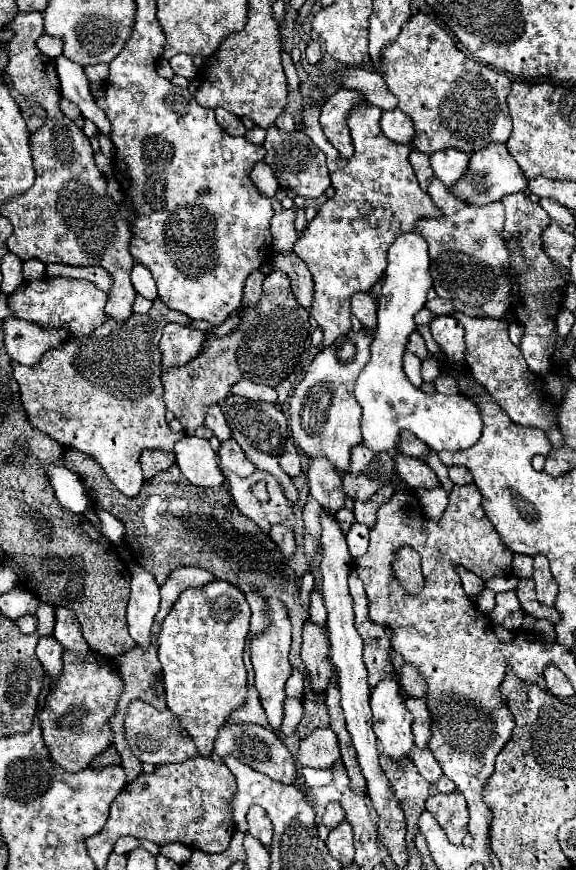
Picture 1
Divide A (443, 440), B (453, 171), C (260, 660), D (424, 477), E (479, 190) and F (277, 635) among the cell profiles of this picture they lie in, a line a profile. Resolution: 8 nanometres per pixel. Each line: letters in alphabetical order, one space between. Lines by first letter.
A
B
C F
D
E

